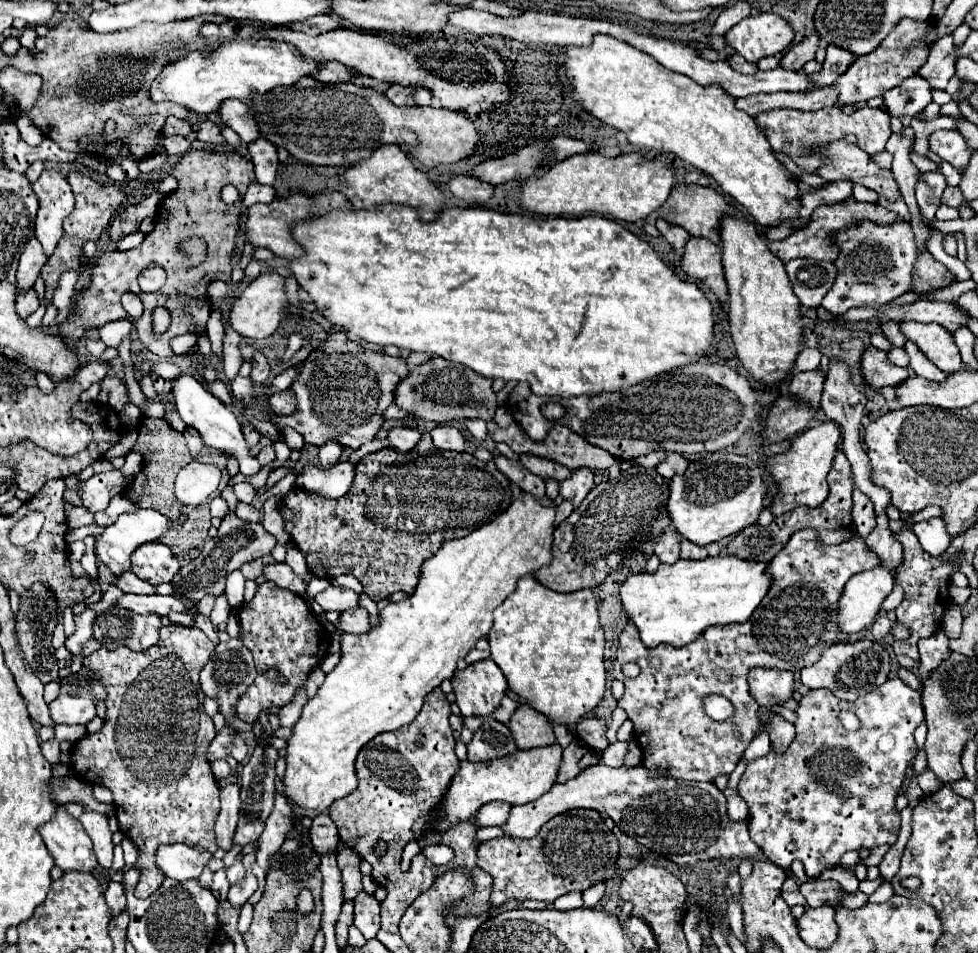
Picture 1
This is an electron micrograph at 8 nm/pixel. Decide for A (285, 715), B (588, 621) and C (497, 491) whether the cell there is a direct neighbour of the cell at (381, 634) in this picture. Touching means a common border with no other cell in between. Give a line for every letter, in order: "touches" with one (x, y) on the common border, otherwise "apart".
A: touches (299, 713)
B: touches (503, 599)
C: touches (456, 539)

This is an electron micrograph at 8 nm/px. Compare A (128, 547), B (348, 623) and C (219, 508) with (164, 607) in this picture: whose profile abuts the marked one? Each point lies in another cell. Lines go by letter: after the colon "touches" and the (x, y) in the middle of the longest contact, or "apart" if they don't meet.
A: apart
B: apart
C: apart

